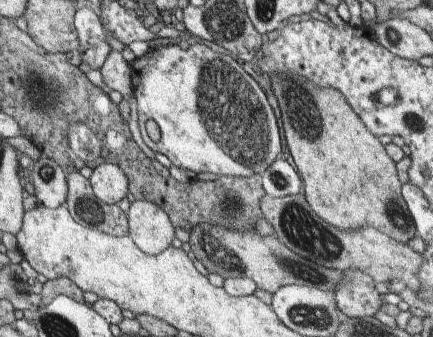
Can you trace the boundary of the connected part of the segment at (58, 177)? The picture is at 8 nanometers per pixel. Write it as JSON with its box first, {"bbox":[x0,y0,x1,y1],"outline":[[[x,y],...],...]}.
{"bbox":[25,155,68,209],"outline":[[[42,155],[25,176],[34,185],[38,204],[54,209],[65,203],[68,195],[67,174],[52,158]]]}

